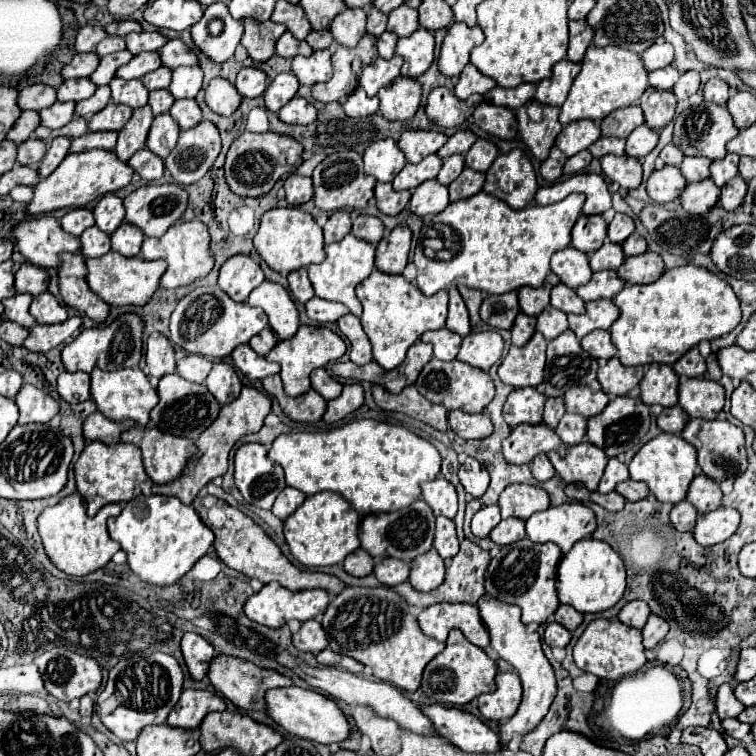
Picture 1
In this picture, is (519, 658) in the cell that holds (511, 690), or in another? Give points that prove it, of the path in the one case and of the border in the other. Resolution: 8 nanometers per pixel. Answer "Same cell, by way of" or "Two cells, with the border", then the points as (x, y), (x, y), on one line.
Two cells, with the border (500, 723), (513, 717), (522, 701), (522, 683), (519, 674), (513, 671)

